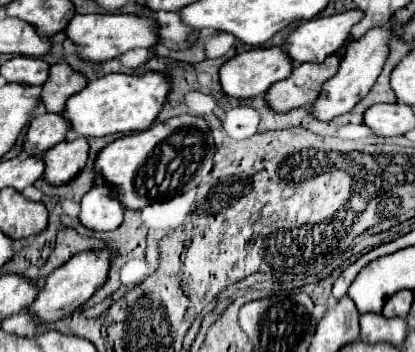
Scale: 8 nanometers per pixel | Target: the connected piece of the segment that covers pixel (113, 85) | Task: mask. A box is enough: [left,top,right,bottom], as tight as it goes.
[61,71,171,137]

